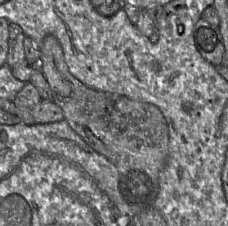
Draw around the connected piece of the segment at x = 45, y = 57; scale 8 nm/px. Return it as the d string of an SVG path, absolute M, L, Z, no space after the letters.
M53 35L44 37L40 45L39 67L50 86L53 101L61 107L64 120L95 151L106 156L119 172L119 194L126 204L148 206L158 191L159 176L169 153L169 130L166 119L160 109L125 96L97 91L86 86L73 76L64 58L63 49Z

